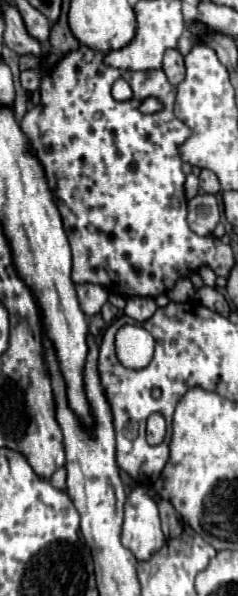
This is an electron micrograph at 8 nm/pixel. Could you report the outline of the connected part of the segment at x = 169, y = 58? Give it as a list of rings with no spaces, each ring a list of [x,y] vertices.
[[[171,48],[165,52],[163,58],[163,72],[167,74],[171,84],[179,84],[185,78],[185,62],[183,62],[183,54],[177,48]]]

